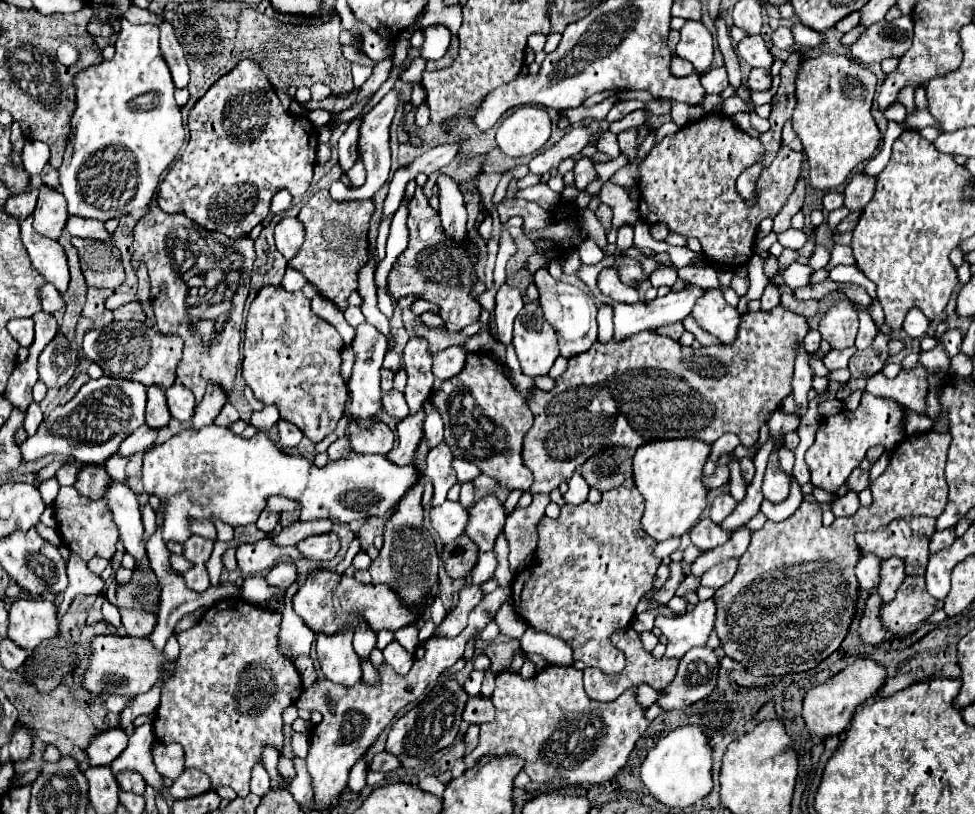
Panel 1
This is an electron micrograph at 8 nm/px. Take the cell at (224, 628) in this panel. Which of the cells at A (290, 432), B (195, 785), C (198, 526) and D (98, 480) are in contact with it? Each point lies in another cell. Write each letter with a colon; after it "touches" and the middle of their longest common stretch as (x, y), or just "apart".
A: apart
B: touches (204, 774)
C: apart
D: apart

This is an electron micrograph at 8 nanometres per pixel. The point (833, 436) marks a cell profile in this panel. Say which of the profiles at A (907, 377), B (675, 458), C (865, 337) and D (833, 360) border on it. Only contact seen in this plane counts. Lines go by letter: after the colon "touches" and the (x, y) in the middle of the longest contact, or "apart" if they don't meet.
A: touches (886, 398)
B: apart
C: apart
D: apart

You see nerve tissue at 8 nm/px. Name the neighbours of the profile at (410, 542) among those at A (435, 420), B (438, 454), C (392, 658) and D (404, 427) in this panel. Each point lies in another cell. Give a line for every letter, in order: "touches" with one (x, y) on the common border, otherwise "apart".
A: touches (427, 441)
B: touches (426, 463)
C: apart
D: touches (415, 450)

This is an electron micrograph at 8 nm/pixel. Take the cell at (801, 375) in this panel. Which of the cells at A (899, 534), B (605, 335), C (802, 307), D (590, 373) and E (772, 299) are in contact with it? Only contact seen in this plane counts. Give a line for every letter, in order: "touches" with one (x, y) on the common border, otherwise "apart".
A: apart
B: apart
C: apart
D: touches (793, 376)
E: apart

